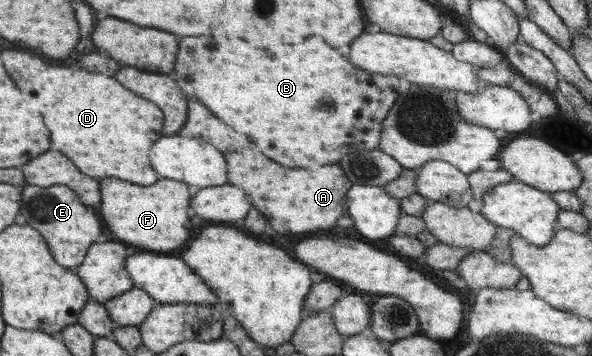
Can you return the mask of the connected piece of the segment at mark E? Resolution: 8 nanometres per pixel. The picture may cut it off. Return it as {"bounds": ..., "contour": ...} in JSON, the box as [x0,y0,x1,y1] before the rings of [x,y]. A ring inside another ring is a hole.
{"bounds":[19,184,105,268],"contour":[[[25,184],[22,187],[22,205],[19,212],[20,221],[38,229],[49,244],[53,257],[63,268],[79,266],[86,258],[86,252],[94,244],[105,239],[105,228],[101,216],[93,210],[87,210],[82,198],[67,185],[39,187]]]}

